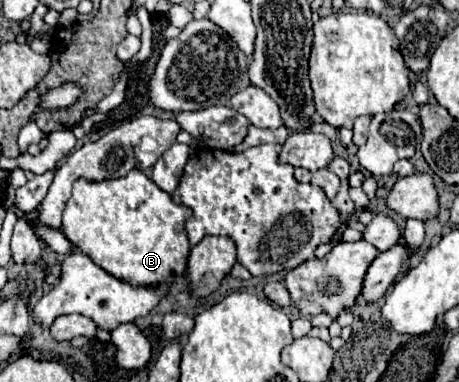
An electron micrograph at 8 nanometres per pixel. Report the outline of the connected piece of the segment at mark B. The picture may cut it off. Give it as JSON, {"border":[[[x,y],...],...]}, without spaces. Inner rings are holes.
{"border":[[[131,170],[125,178],[87,182],[77,180],[73,186],[73,196],[63,210],[63,234],[91,260],[101,266],[111,276],[141,288],[153,288],[163,284],[171,274],[185,276],[189,240],[185,232],[185,220],[191,216],[191,208],[175,204],[167,192],[163,192],[153,180],[149,180],[141,170]]]}

